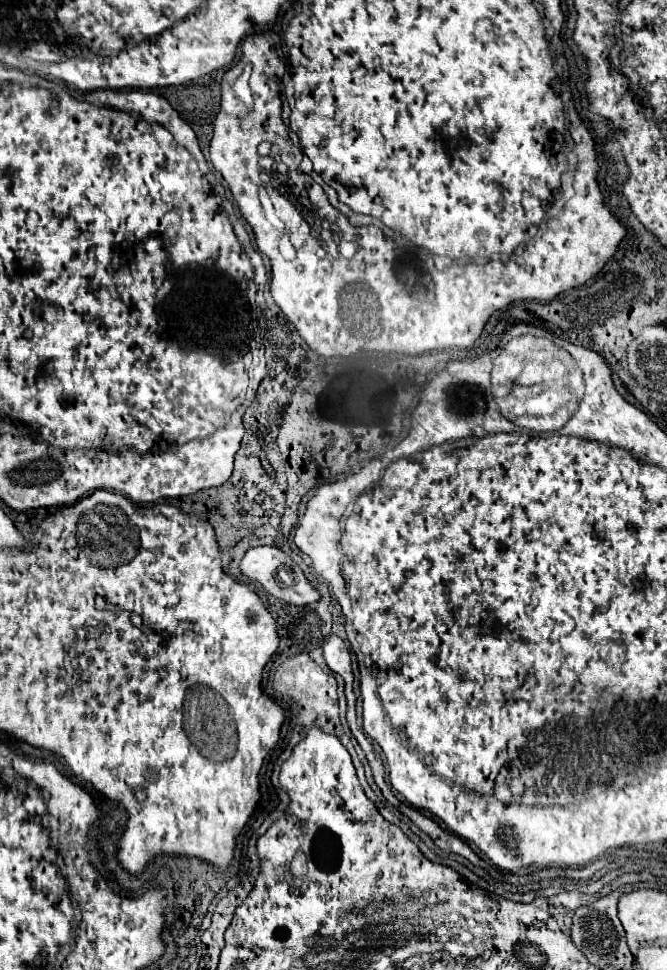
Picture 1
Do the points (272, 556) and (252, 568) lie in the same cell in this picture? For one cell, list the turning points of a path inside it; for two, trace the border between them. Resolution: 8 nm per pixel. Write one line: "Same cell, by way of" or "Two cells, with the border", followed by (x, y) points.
Same cell, by way of (262, 562)

